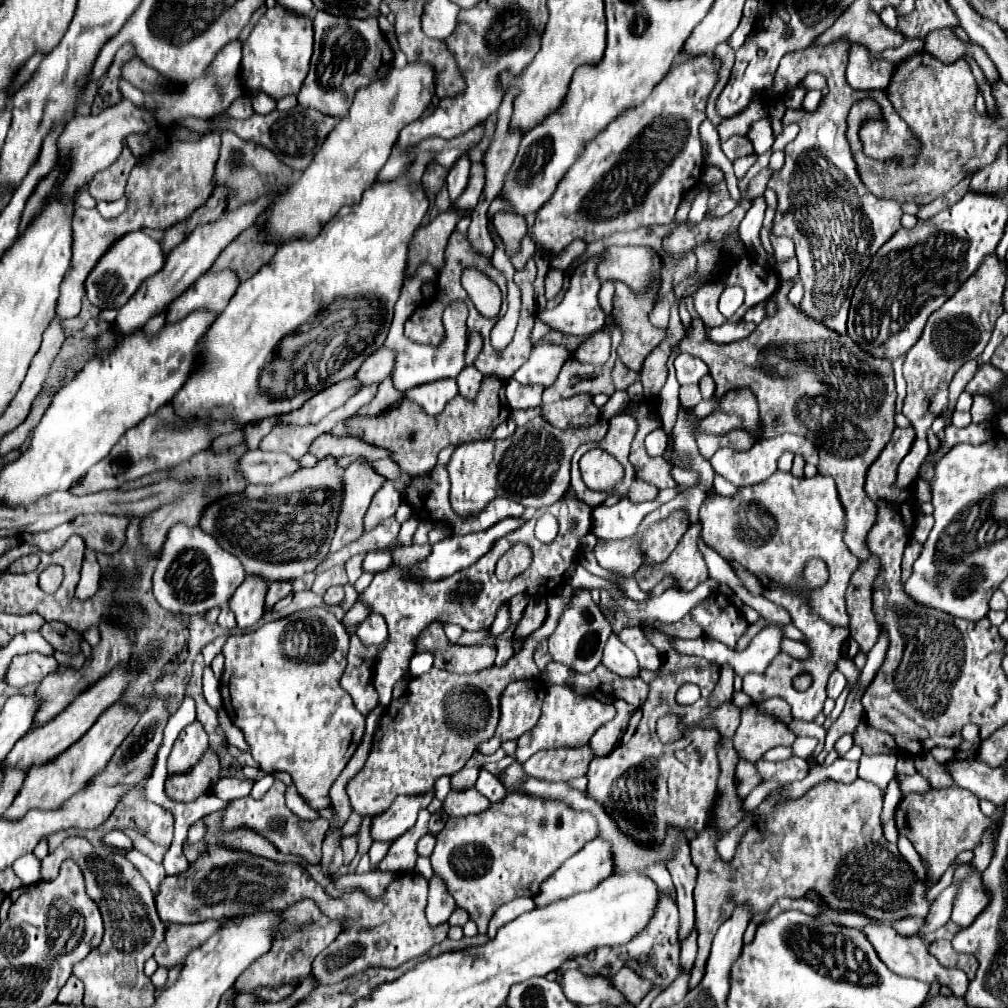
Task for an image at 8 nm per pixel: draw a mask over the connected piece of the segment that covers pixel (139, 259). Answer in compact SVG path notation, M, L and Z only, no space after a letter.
M145 231L127 233L123 239L119 239L119 243L111 245L111 251L99 259L95 271L91 271L87 277L87 299L99 309L119 309L135 295L147 277L163 269L163 263L165 255L159 241L151 239Z

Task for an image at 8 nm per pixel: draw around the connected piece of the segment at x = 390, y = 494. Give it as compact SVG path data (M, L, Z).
M387 481L387 483L375 493L375 497L373 497L373 501L371 501L369 509L367 509L367 515L365 515L367 531L371 531L373 527L377 527L381 521L393 517L399 505L401 505L399 493L395 491L393 483Z

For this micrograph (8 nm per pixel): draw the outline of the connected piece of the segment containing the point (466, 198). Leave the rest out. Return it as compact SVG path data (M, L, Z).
M473 163L471 165L471 175L469 175L469 183L463 191L463 195L454 203L456 209L472 209L475 203L479 201L483 189L483 163Z

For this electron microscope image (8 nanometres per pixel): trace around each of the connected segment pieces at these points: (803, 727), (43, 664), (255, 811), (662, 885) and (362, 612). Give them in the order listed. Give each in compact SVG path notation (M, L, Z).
M794 720L789 724L789 728L795 733L797 737L815 737L823 742L815 749L816 756L823 750L826 732L822 726L817 725L815 722L802 722Z
M41 653L17 655L13 657L11 667L5 673L5 683L9 683L11 687L25 687L29 683L41 681L55 669L57 669L57 661L53 657Z
M275 781L273 787L261 799L253 799L251 795L247 795L243 799L231 801L223 811L219 829L221 831L233 831L233 829L239 829L239 827L247 827L247 829L255 831L257 835L265 837L281 853L299 855L307 863L321 863L321 843L323 843L323 837L325 837L325 833L329 829L329 821L323 819L323 817L317 817L313 821L299 819L295 813L291 813L287 809L283 793L285 793L285 783Z
M655 863L655 865L649 865L645 869L645 873L653 879L658 888L664 893L668 894L674 901L676 901L676 891L671 879L669 871L665 869L663 863Z
M357 601L349 611L347 611L347 615L345 615L345 619L343 619L343 625L351 625L351 623L361 623L367 615L369 615L369 607L363 603L363 601Z

